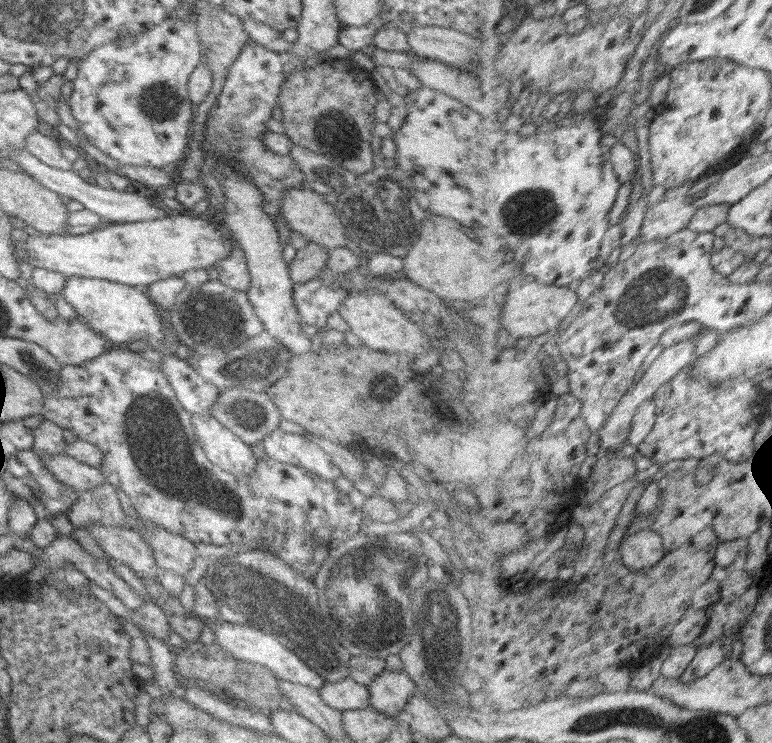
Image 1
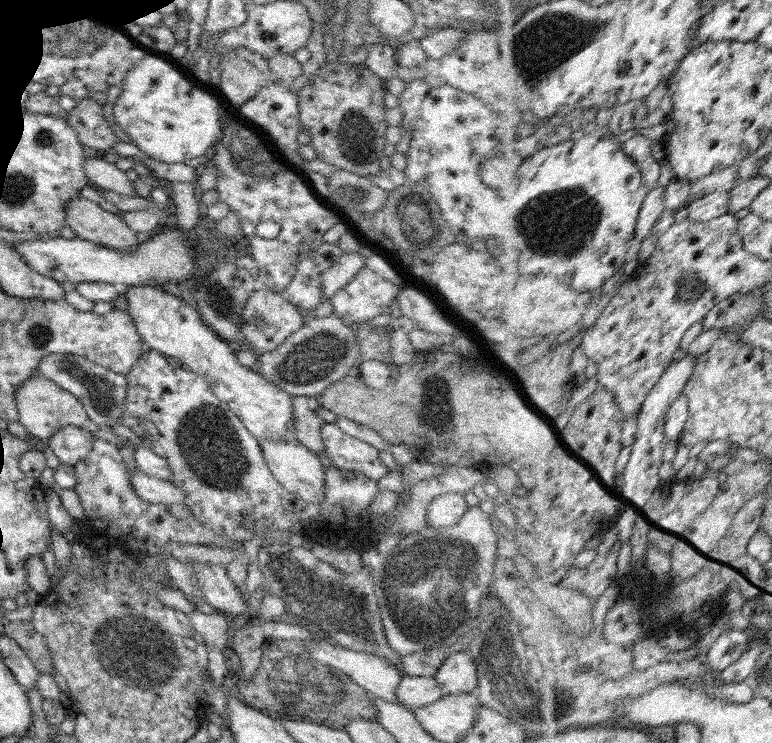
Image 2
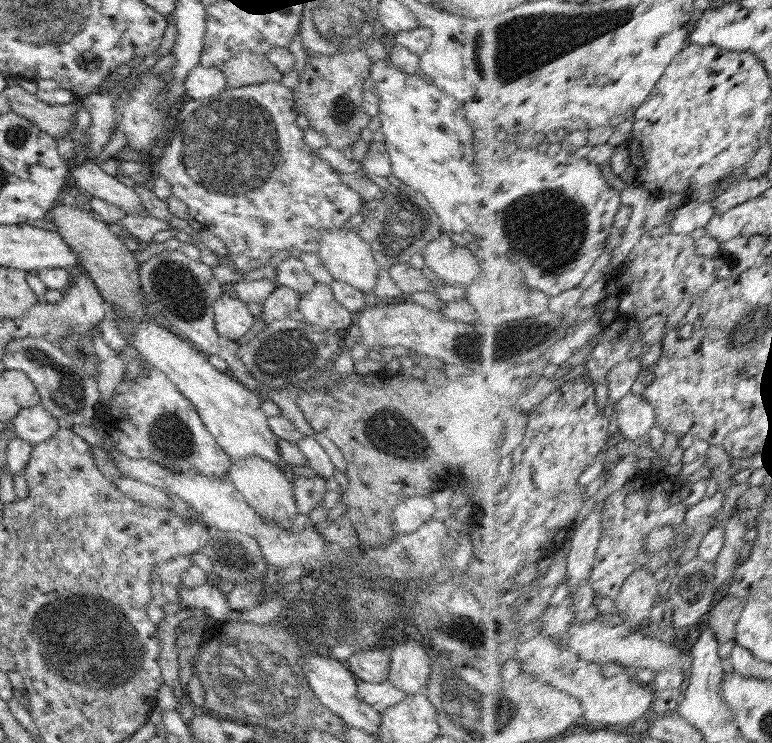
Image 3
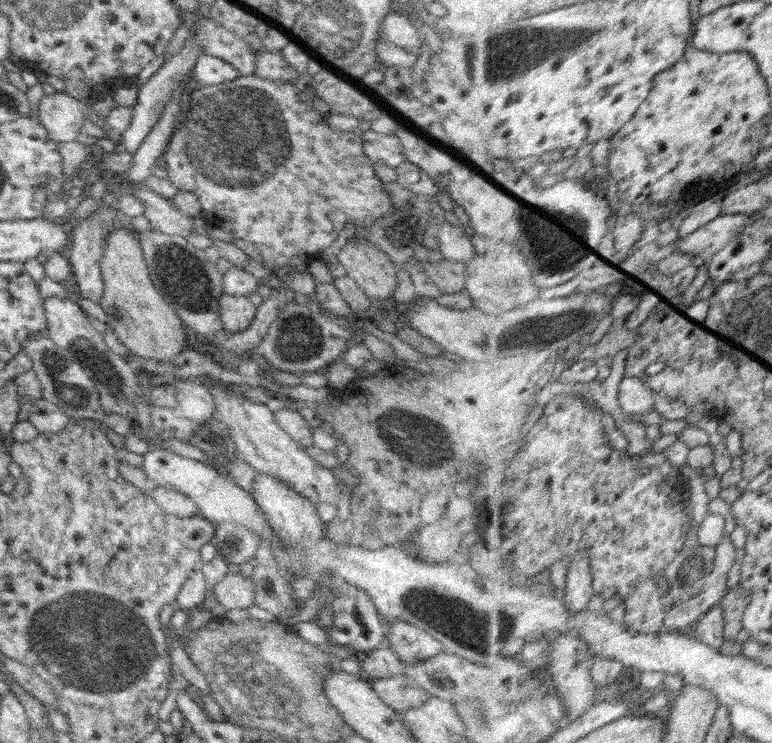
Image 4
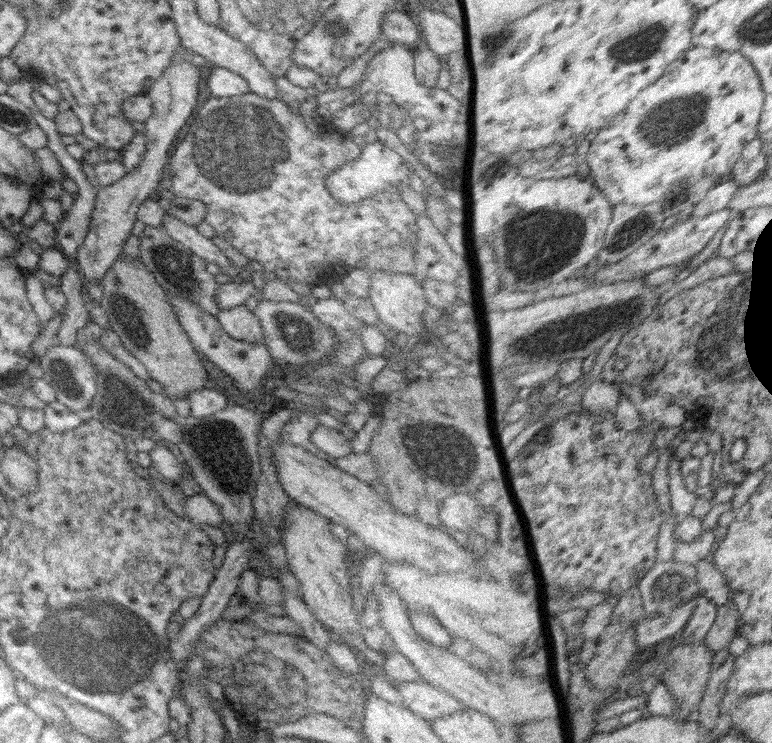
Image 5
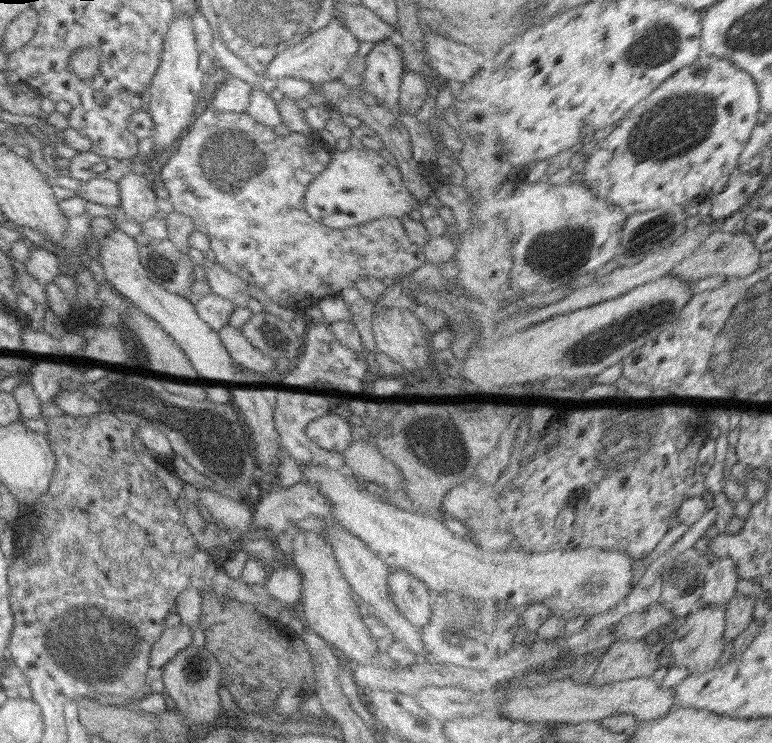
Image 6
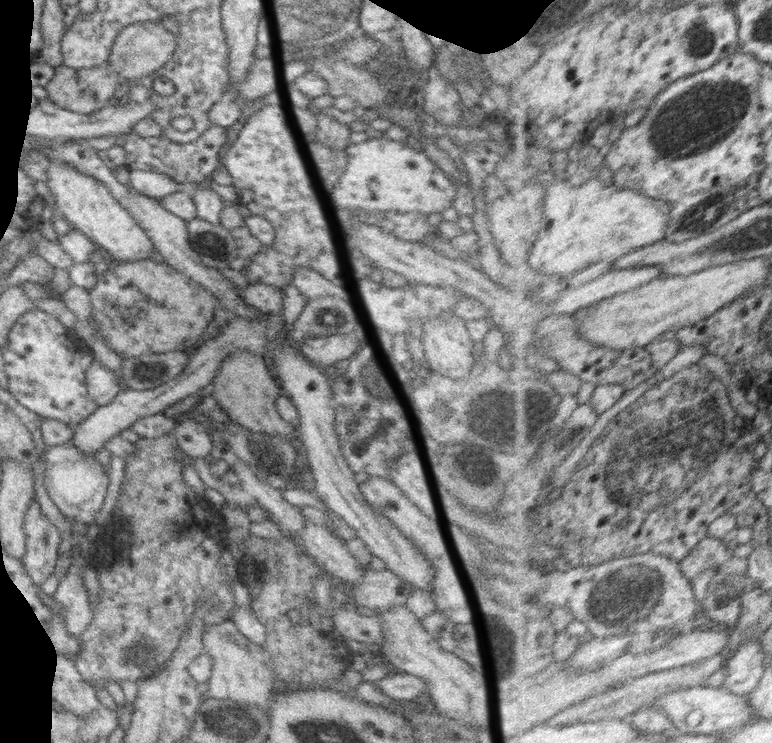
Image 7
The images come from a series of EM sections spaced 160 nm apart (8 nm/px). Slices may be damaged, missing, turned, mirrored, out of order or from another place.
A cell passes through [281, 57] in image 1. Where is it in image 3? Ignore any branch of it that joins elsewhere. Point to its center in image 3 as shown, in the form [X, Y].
[240, 163]

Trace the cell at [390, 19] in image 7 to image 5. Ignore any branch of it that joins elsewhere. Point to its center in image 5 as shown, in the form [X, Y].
[397, 26]

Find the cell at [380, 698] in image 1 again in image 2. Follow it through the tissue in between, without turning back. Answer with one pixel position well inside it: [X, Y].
[458, 673]

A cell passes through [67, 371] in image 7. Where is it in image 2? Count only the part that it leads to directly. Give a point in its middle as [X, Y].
[18, 279]

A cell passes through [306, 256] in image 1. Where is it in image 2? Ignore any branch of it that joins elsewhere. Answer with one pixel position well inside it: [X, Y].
[335, 279]

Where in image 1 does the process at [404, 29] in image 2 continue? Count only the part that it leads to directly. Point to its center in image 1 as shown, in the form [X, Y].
[358, 5]

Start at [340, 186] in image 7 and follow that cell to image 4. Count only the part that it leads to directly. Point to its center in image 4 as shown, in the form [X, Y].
[378, 150]

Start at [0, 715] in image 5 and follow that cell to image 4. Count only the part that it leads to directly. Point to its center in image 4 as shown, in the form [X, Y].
[12, 730]

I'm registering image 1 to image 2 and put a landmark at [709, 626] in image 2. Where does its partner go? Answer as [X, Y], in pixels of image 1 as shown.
[654, 644]

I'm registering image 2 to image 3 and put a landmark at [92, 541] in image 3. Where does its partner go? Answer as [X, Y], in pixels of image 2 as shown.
[142, 552]

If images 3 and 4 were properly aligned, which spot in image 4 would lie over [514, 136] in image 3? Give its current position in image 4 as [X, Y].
[505, 149]

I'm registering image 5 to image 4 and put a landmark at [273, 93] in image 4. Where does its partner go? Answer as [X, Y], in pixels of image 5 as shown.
[276, 103]

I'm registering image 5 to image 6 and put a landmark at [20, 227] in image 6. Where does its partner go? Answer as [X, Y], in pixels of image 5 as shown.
[25, 215]

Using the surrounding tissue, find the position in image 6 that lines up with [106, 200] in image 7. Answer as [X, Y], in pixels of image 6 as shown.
[54, 210]

